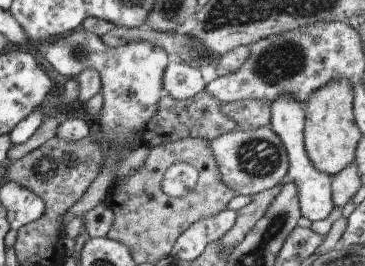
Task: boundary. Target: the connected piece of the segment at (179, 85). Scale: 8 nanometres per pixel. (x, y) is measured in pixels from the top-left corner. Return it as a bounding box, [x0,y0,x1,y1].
[162,62,206,101]

